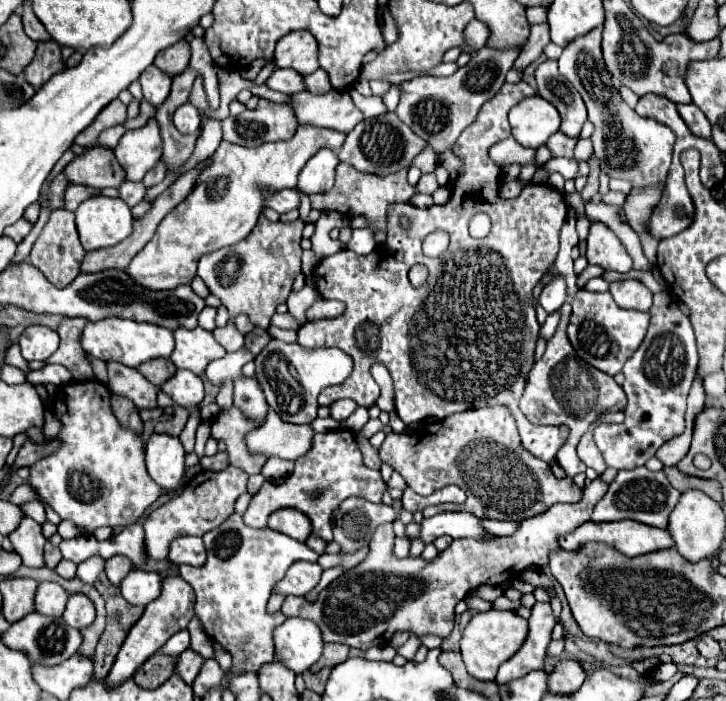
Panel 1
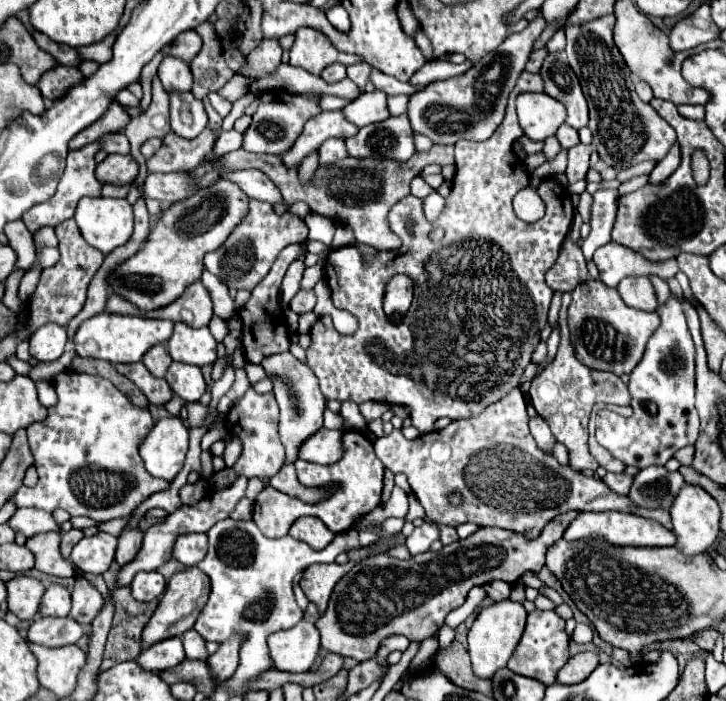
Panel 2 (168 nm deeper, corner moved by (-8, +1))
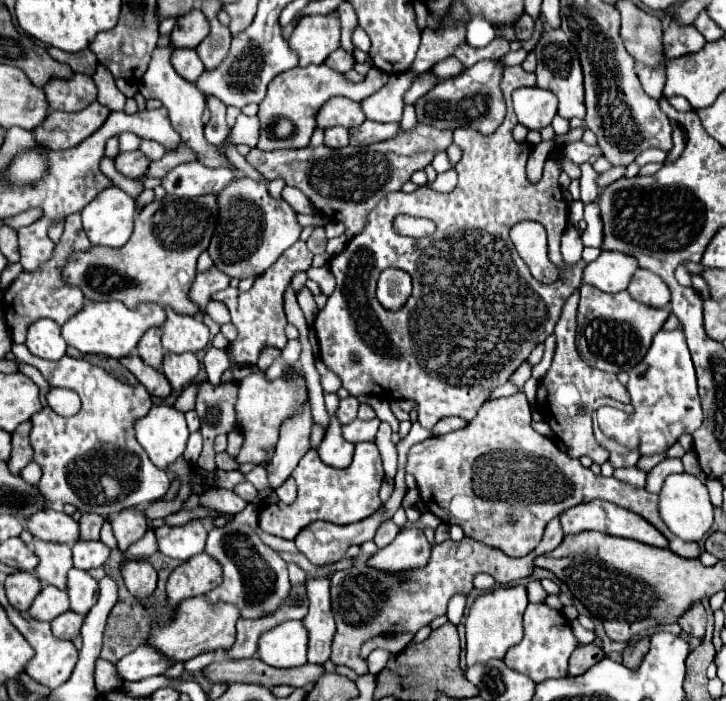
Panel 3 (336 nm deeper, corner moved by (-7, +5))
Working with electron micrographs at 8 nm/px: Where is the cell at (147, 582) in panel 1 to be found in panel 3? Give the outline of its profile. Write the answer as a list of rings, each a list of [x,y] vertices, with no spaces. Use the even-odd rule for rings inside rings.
[[[129,561],[121,569],[123,581],[131,595],[145,599],[157,587],[157,571],[147,561]]]

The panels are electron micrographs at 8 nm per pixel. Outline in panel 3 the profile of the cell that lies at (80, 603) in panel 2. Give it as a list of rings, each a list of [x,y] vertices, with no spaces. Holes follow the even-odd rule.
[[[71,569],[67,579],[67,593],[71,599],[71,611],[87,613],[97,603],[97,581],[83,569]]]

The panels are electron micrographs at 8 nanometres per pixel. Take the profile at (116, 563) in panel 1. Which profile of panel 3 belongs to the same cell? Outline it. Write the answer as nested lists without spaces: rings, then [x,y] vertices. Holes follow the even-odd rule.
[[[135,507],[125,509],[119,515],[115,515],[111,519],[111,525],[113,525],[113,533],[115,533],[117,547],[121,553],[127,551],[129,545],[133,545],[133,541],[139,541],[147,531],[147,519]]]

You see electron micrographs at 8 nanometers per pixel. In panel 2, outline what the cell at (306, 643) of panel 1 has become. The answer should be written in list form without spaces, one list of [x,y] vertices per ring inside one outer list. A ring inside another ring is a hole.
[[[310,619],[268,637],[272,667],[280,671],[308,671],[320,653],[320,633]]]

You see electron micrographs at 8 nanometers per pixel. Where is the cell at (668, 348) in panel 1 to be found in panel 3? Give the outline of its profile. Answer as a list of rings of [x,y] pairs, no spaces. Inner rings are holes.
[[[681,327],[673,331],[661,329],[653,337],[643,361],[629,371],[627,389],[635,413],[627,414],[614,407],[603,406],[597,410],[597,421],[599,429],[607,437],[631,451],[637,451],[639,455],[665,453],[681,435],[695,433],[703,425],[695,369]]]

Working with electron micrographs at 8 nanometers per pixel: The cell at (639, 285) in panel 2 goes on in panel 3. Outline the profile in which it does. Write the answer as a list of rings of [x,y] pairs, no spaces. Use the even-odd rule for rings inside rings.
[[[647,269],[635,271],[627,291],[635,301],[651,305],[651,307],[665,307],[665,305],[669,305],[669,299],[671,299],[669,289],[661,281],[661,277],[657,277],[655,273],[651,273]]]

